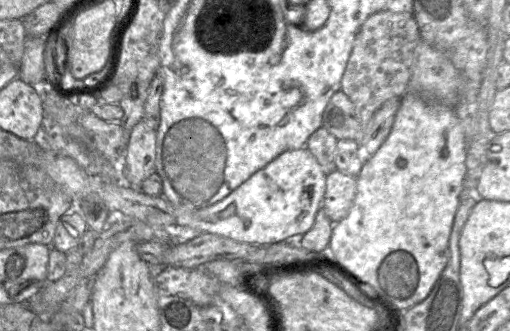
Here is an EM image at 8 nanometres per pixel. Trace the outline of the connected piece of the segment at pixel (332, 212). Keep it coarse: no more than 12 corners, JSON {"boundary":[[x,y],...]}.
{"boundary":[[327,175],[322,208],[339,222],[349,213],[356,177]]}

